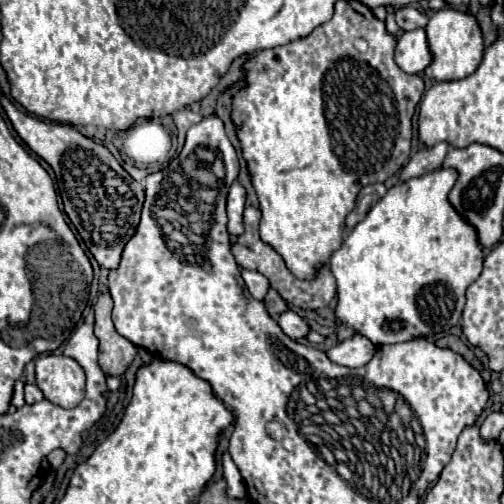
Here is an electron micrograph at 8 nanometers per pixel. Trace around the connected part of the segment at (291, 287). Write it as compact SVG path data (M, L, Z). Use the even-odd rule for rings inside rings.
M246 207L246 211L244 211L244 227L246 227L246 231L244 231L244 235L240 235L236 239L236 243L230 249L234 259L236 259L236 263L238 263L238 267L262 273L270 281L270 287L276 289L280 293L280 297L288 305L294 305L294 307L300 307L300 309L320 309L320 307L326 307L332 301L332 297L336 295L336 281L334 281L334 277L330 273L330 267L328 265L320 265L320 269L316 269L314 279L304 279L304 281L296 279L288 271L284 259L268 243L264 243L260 239L258 223L260 223L260 209Z

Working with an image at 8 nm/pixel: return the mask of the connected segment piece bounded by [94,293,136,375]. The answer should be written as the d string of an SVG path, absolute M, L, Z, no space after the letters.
M100 293L98 301L94 305L96 313L96 337L100 341L100 367L106 375L122 375L126 367L136 357L136 345L132 345L128 339L118 335L114 329L112 313L112 297L110 293Z

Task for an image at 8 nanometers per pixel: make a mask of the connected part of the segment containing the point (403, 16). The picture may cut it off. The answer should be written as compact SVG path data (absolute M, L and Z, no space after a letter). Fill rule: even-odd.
M402 7L396 11L396 23L400 29L412 31L412 29L424 27L428 23L428 19L420 11L416 11L414 7Z

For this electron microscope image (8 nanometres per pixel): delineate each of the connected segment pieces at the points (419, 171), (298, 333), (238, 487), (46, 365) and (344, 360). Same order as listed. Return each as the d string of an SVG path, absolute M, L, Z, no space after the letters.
M438 143L432 149L420 147L420 151L402 169L400 181L408 181L412 177L420 177L420 175L426 175L426 173L432 173L432 171L440 169L446 153L448 153L448 143Z
M284 311L278 317L278 325L282 327L282 331L290 337L290 339L302 339L306 337L306 333L310 331L310 327L306 325L304 319L300 319L294 311Z
M222 453L222 469L224 469L224 479L228 483L226 495L232 499L244 499L246 497L246 489L244 489L244 479L238 471L238 467L234 465L232 457L226 453Z
M40 355L36 359L36 385L48 401L64 409L84 399L84 371L66 355Z
M354 335L352 339L346 339L346 341L338 343L336 347L332 347L326 355L330 361L334 361L338 365L356 369L356 367L366 365L374 353L376 353L376 345L372 341L368 341L362 335Z

